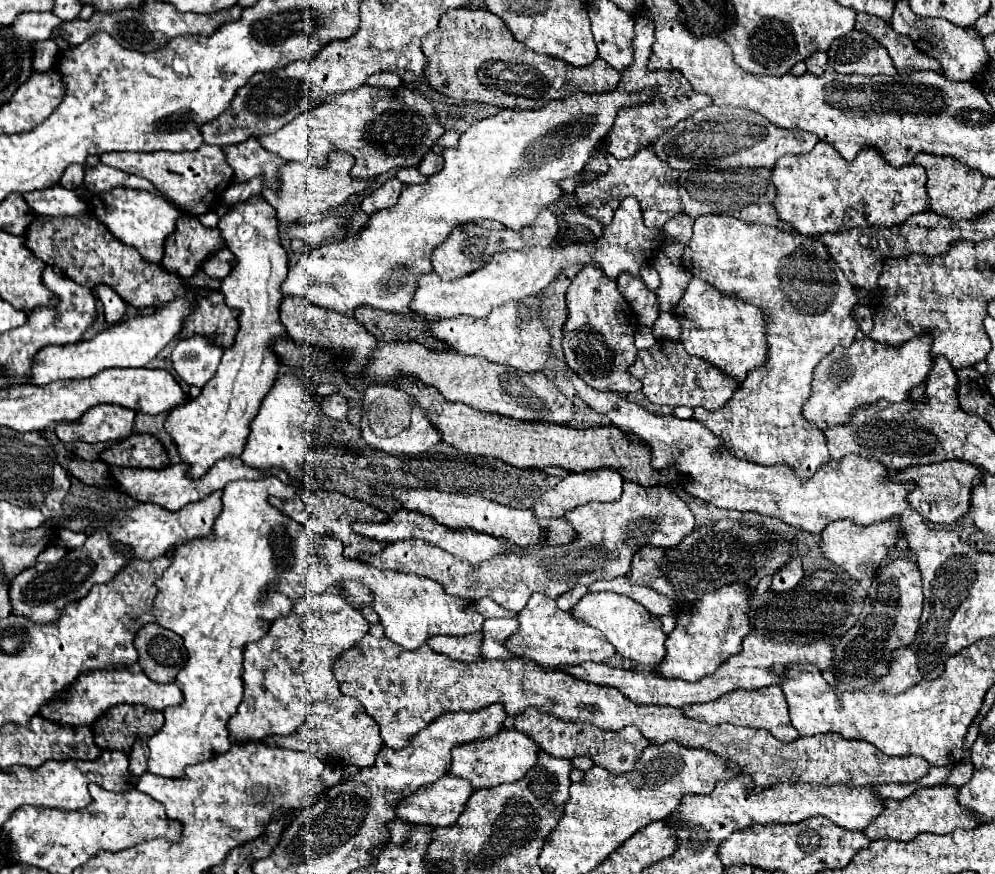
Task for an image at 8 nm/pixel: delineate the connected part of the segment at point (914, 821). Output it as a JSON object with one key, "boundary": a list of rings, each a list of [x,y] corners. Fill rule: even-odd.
{"boundary":[[[933,786],[933,788],[921,788],[913,796],[905,800],[885,800],[885,810],[879,814],[871,824],[865,828],[865,834],[869,840],[875,838],[895,838],[895,840],[913,840],[919,832],[931,832],[931,834],[949,834],[957,828],[971,830],[979,826],[979,820],[975,818],[975,812],[961,806],[957,800],[957,788],[953,786]]]}

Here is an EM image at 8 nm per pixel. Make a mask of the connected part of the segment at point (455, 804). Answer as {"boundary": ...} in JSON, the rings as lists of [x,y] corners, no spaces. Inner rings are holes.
{"boundary":[[[445,774],[431,784],[431,788],[423,788],[409,796],[409,800],[403,800],[397,806],[397,816],[407,818],[413,824],[453,826],[473,792],[475,788],[471,788],[467,780]]]}

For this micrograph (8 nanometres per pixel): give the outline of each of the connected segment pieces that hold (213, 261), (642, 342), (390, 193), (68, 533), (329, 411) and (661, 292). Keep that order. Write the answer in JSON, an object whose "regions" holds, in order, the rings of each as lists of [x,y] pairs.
{"regions":[[[[223,248],[219,252],[215,252],[205,264],[203,264],[203,272],[211,278],[225,278],[231,270],[233,270],[233,264],[235,264],[235,256]]],[[[637,328],[637,332],[635,332],[635,346],[639,350],[649,348],[653,342],[655,342],[655,336],[653,336],[651,328]]],[[[393,178],[393,180],[387,180],[381,188],[377,188],[373,194],[365,196],[363,202],[361,202],[361,210],[365,214],[375,214],[379,210],[385,210],[385,208],[391,208],[397,204],[399,200],[399,194],[403,190],[403,184]]],[[[67,526],[63,528],[59,528],[61,532],[59,532],[59,538],[61,538],[61,542],[67,546],[67,548],[79,548],[85,540],[87,540],[87,534],[83,534],[83,532],[73,532],[73,530],[69,530]]],[[[335,392],[335,394],[325,396],[325,398],[321,400],[321,410],[323,410],[329,418],[335,418],[335,420],[345,422],[345,420],[347,420],[347,410],[349,410],[349,406],[347,406],[347,400],[345,400],[339,392]]],[[[659,254],[655,258],[653,266],[661,278],[661,284],[655,290],[657,300],[659,300],[659,308],[663,312],[671,312],[679,304],[679,300],[681,300],[681,296],[693,276],[689,276],[689,272],[685,272],[683,266],[673,264],[665,254]]]]}

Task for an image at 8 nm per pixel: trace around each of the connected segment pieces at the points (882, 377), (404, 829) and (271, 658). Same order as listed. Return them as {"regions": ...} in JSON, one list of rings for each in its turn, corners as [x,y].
{"regions":[[[[917,336],[903,344],[903,348],[885,348],[869,338],[853,342],[849,348],[837,346],[827,354],[813,372],[811,396],[803,406],[803,416],[819,430],[827,426],[841,426],[851,422],[855,408],[873,404],[877,400],[903,402],[913,384],[923,382],[931,370],[931,340]]],[[[399,818],[393,820],[393,824],[389,824],[389,830],[391,830],[389,844],[403,844],[405,842],[405,836],[409,834],[409,828],[411,828],[411,824],[401,822]]],[[[329,588],[329,592],[323,592],[319,596],[307,596],[299,600],[293,606],[293,612],[285,618],[277,618],[267,632],[265,638],[251,642],[245,646],[243,652],[243,700],[237,708],[237,714],[231,716],[227,728],[229,728],[229,738],[233,742],[249,742],[249,740],[261,740],[271,734],[281,734],[289,736],[301,726],[307,718],[307,708],[315,700],[333,700],[341,694],[339,684],[331,672],[331,664],[341,652],[349,650],[361,636],[365,636],[369,630],[369,622],[363,618],[363,614],[349,606],[341,596]]]]}

